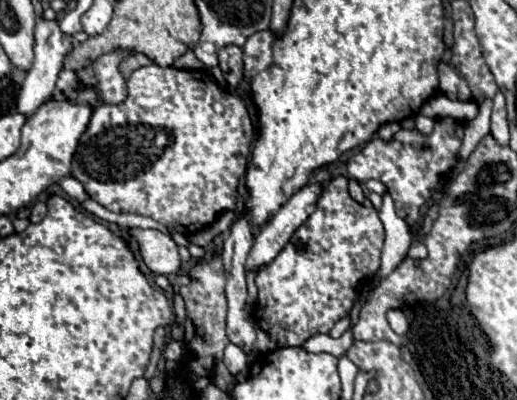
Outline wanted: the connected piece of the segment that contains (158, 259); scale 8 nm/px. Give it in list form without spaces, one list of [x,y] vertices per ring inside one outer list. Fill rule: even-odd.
[[[129,229],[129,235],[137,241],[139,245],[139,253],[145,261],[145,265],[159,275],[169,275],[175,273],[181,265],[179,259],[179,251],[175,241],[161,233],[161,231],[153,231],[153,229]]]

